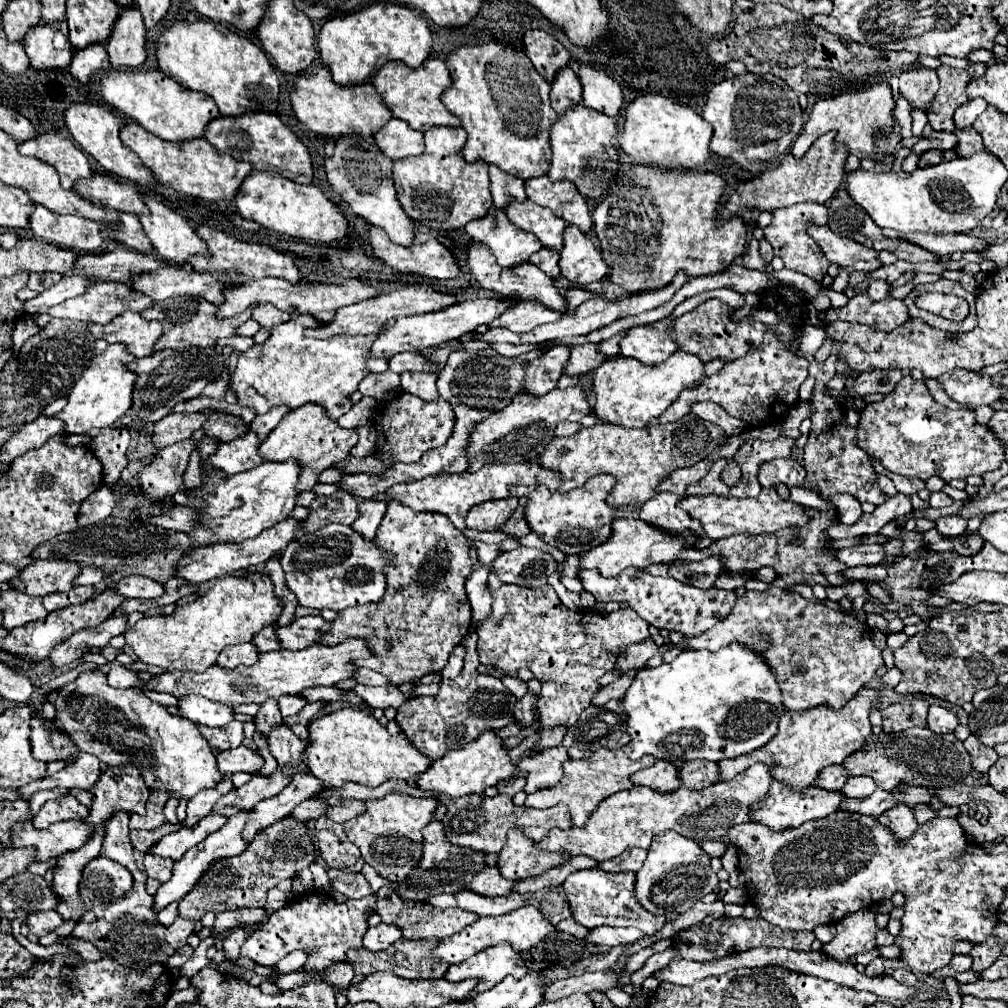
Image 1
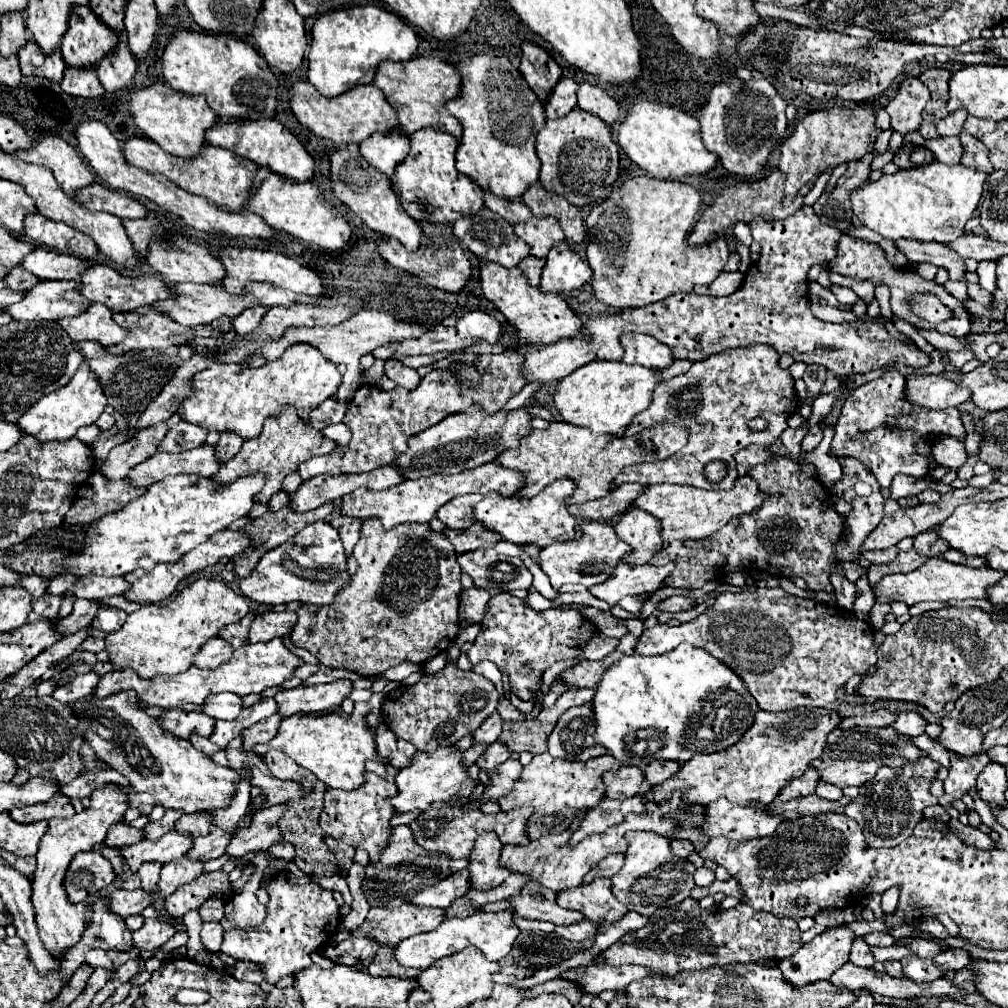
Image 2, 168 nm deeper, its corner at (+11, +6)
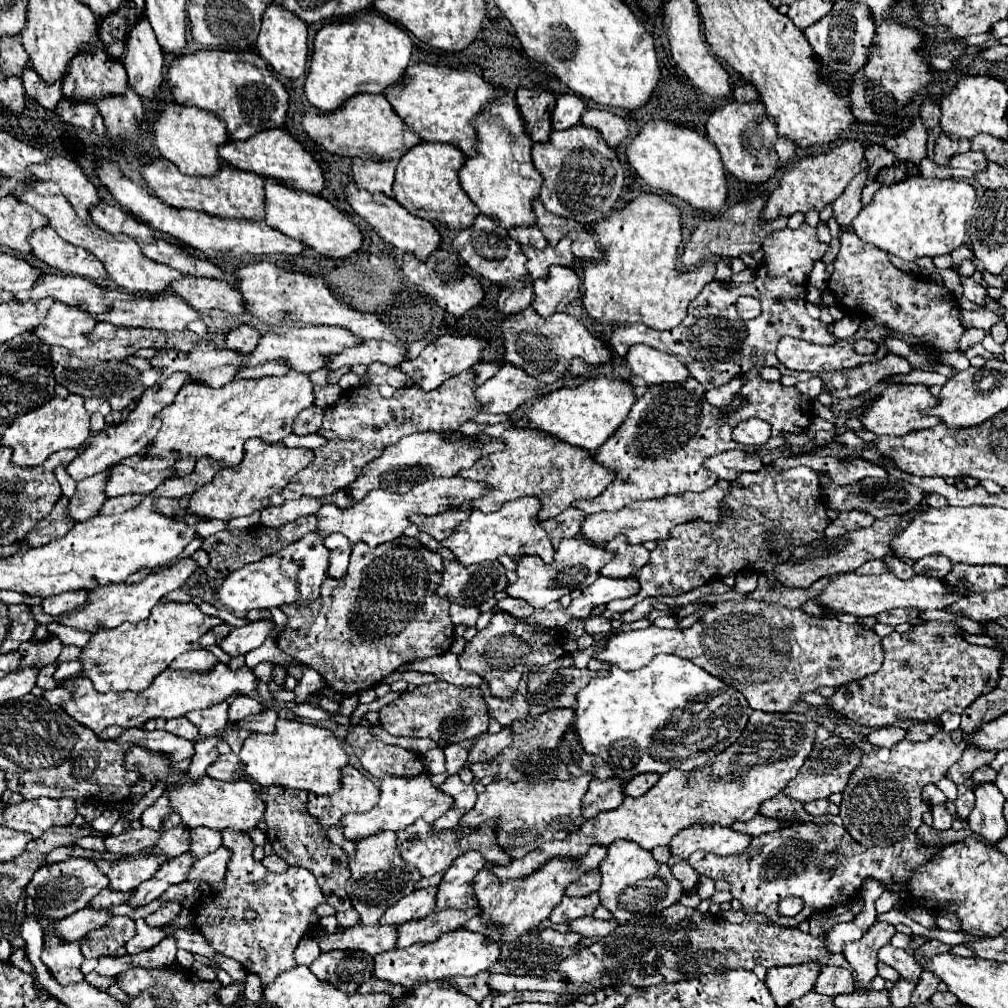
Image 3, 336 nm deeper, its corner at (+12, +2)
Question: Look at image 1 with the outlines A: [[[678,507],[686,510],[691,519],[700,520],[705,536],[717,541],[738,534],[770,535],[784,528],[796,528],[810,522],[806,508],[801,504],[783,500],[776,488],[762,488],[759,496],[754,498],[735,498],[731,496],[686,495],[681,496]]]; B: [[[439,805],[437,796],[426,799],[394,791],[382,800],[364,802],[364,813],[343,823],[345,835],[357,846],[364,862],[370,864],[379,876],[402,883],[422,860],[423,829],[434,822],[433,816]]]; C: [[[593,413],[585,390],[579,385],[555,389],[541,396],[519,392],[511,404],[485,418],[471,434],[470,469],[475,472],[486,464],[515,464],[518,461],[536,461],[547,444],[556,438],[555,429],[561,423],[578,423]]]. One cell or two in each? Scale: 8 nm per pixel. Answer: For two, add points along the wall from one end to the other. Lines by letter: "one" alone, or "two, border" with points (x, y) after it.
A: one
B: one
C: one

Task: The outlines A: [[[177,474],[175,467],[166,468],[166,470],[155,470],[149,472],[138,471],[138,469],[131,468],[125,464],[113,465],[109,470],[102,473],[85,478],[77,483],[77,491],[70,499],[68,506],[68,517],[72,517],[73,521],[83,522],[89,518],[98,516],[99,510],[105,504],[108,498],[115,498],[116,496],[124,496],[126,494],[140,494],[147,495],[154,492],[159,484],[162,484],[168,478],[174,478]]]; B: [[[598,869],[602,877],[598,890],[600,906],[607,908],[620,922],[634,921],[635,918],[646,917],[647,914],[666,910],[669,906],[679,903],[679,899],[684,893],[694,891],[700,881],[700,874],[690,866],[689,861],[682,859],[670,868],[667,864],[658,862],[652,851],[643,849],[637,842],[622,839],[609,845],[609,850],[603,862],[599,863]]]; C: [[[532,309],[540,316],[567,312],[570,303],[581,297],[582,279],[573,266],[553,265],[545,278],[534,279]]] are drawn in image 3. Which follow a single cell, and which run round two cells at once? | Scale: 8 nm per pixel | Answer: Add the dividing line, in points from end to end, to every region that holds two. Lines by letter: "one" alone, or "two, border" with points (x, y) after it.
A: two, border (109, 470), (107, 481), (103, 485), (103, 492), (108, 497)
B: two, border (671, 868), (671, 874), (682, 886), (684, 892)
C: one

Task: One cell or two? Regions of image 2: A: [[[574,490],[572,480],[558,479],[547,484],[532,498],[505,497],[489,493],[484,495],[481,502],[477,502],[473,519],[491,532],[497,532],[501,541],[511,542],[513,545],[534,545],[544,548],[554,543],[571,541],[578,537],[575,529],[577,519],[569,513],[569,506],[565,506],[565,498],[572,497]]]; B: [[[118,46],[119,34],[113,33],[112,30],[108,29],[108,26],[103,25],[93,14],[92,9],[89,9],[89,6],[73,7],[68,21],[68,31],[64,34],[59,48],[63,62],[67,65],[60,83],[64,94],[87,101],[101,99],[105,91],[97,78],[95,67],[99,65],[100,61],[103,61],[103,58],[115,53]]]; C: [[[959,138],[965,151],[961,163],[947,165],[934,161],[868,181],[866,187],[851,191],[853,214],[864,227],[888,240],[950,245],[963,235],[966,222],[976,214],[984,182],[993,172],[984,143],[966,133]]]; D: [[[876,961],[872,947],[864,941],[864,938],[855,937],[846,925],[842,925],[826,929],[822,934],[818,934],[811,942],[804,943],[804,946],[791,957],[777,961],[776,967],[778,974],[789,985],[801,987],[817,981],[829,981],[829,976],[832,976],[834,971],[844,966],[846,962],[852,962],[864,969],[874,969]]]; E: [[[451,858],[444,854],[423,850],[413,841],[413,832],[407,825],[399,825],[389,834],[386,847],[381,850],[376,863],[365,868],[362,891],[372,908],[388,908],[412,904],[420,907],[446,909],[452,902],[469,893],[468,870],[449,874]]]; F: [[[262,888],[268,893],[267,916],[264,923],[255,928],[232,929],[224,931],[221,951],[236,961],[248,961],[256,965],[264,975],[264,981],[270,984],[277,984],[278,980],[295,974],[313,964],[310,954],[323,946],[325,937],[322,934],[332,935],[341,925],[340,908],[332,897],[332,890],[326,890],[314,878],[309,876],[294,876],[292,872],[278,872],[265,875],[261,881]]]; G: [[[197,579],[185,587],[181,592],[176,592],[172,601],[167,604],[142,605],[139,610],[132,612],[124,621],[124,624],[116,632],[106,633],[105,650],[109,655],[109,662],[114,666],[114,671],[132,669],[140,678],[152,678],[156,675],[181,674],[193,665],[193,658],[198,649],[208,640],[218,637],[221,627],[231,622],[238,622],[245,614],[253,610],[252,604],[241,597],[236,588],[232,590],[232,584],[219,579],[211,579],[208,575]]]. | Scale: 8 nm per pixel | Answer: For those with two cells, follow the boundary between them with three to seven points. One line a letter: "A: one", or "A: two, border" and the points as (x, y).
A: one
B: two, border (67, 66), (81, 68), (94, 69)
C: two, border (961, 163), (967, 167), (983, 171), (987, 175)
D: two, border (855, 937), (851, 941), (851, 947), (848, 952), (849, 961)
E: two, border (449, 874), (436, 883), (415, 893), (409, 899), (409, 903)
F: one
G: one

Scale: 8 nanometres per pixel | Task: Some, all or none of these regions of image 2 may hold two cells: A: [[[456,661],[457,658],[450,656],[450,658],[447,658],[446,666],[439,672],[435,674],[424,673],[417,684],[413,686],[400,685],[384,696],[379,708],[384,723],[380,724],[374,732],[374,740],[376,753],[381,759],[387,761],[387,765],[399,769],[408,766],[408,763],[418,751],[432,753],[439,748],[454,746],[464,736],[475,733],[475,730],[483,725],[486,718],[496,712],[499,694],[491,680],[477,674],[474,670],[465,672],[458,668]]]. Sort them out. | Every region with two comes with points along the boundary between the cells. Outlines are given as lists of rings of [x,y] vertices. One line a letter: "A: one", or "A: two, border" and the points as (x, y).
A: two, border (384, 722), (397, 737), (409, 741), (419, 750)

